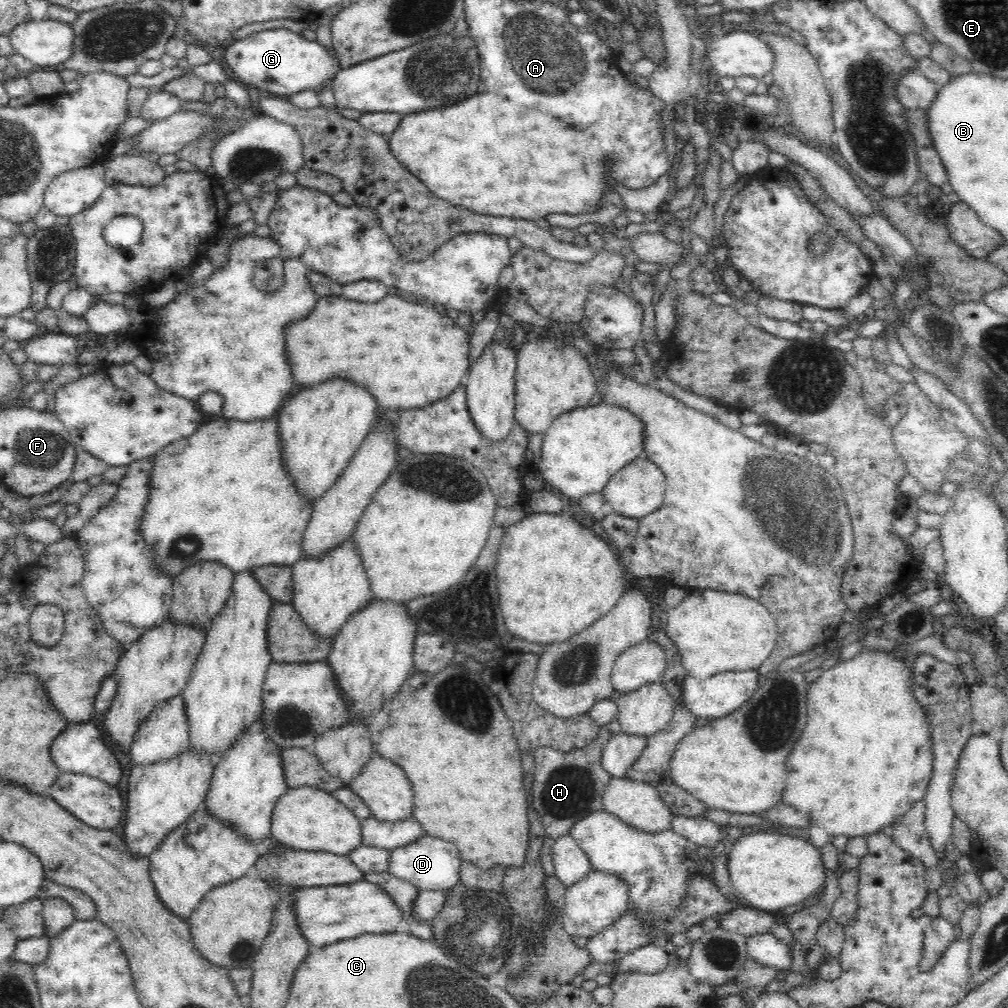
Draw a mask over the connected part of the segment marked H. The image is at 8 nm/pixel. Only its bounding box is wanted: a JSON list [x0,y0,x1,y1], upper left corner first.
[531,727,612,840]

